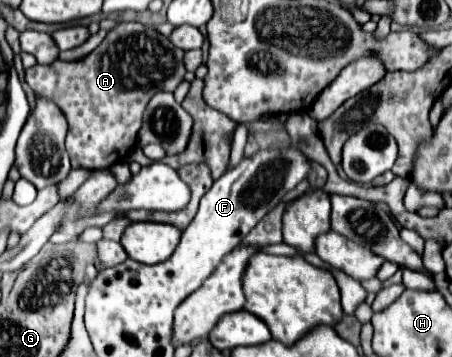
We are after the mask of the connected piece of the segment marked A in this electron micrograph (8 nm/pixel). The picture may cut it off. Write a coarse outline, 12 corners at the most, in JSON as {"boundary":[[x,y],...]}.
{"boundary":[[120,22],[74,62],[26,70],[68,120],[72,168],[122,162],[184,52]]}

